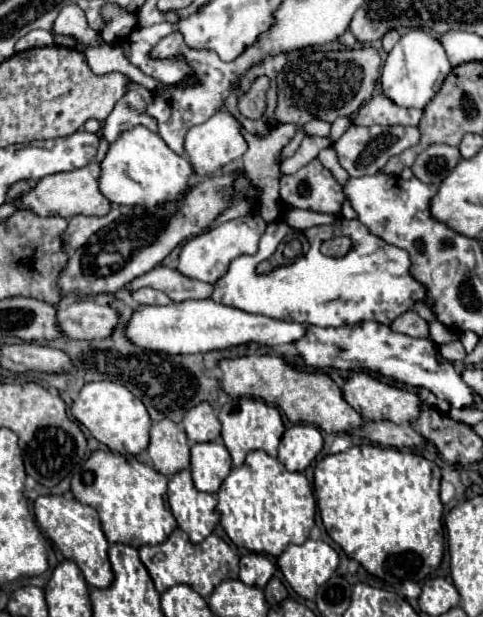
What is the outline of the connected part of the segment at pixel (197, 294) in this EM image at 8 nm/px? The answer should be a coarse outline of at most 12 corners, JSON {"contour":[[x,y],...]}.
{"contour":[[156,266],[124,284],[132,294],[146,286],[172,302],[210,298],[212,284],[190,280],[178,270]]}

